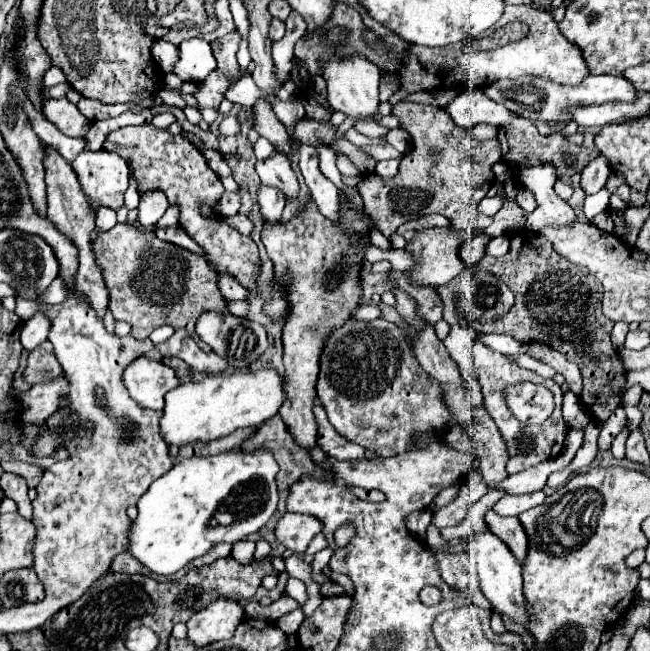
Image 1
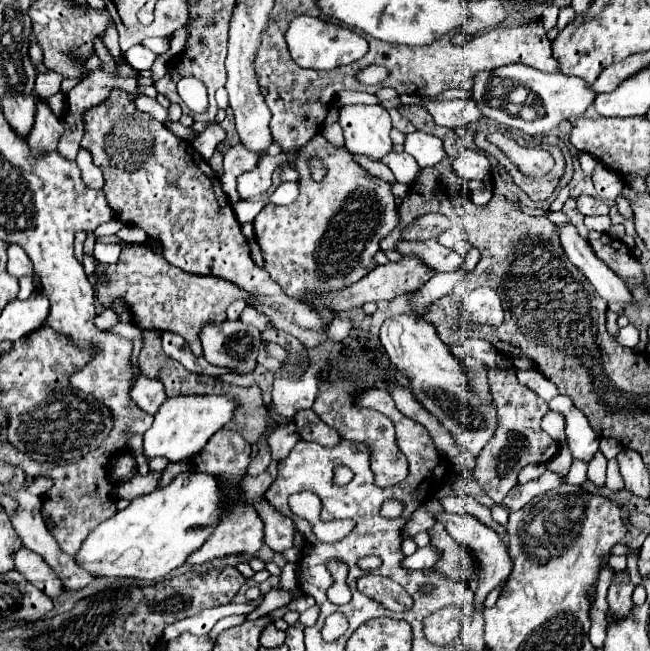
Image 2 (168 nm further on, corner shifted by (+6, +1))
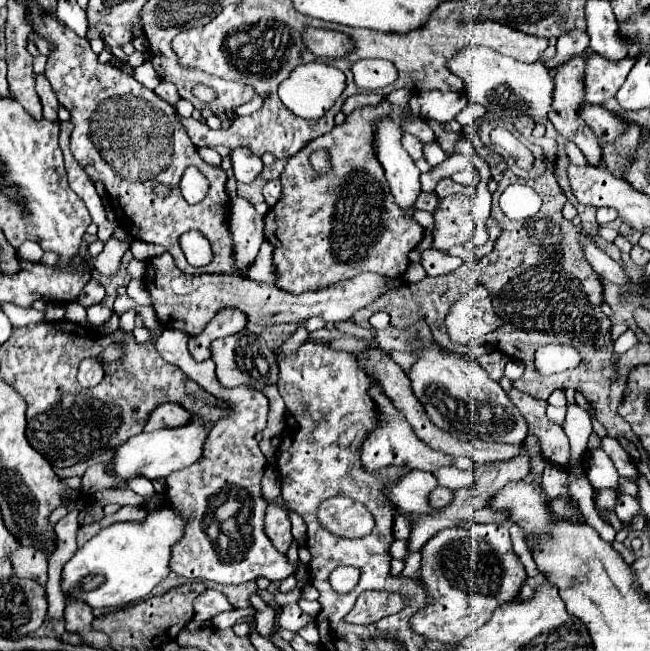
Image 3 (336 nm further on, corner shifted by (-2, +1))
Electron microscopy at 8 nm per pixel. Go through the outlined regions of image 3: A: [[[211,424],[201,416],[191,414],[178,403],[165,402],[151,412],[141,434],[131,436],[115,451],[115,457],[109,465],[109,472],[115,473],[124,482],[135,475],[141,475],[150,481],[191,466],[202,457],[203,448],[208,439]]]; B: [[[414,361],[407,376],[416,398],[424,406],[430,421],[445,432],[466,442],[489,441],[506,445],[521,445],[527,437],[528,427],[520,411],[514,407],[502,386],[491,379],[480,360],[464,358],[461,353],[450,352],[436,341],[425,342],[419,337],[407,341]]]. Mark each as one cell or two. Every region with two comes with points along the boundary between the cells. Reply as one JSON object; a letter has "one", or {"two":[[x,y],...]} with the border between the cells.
{"A":{"two":[[191,414],[187,422],[179,426],[163,427],[149,432],[143,431]]},"B":"one"}

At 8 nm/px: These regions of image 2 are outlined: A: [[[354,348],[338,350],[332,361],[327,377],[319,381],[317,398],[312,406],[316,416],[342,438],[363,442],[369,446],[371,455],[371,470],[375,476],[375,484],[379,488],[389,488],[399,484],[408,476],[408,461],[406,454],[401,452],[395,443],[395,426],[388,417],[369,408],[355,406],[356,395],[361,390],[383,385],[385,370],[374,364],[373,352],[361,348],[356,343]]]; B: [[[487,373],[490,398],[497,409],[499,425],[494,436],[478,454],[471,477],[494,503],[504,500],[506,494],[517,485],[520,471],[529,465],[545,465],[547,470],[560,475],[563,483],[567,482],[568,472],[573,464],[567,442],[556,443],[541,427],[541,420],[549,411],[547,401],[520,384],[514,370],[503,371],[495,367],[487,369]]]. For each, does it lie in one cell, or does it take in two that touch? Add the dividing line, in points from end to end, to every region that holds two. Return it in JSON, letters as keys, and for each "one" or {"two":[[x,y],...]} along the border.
{"A":"one","B":{"two":[[559,443],[557,451],[544,464]]}}

